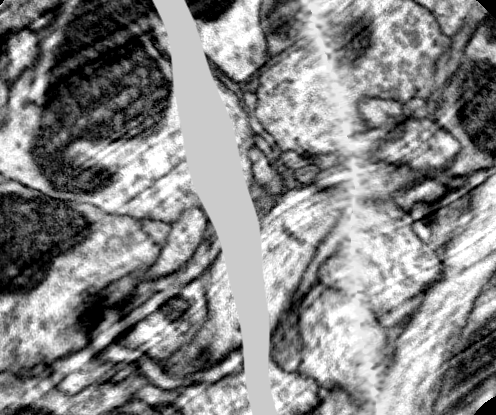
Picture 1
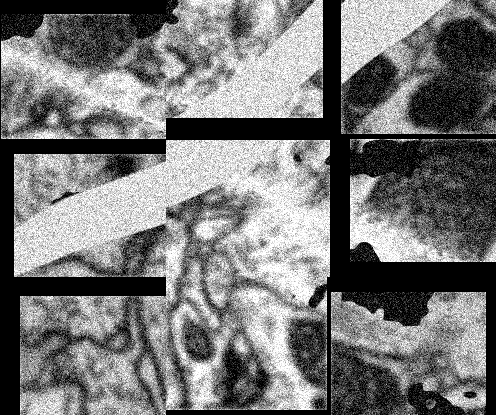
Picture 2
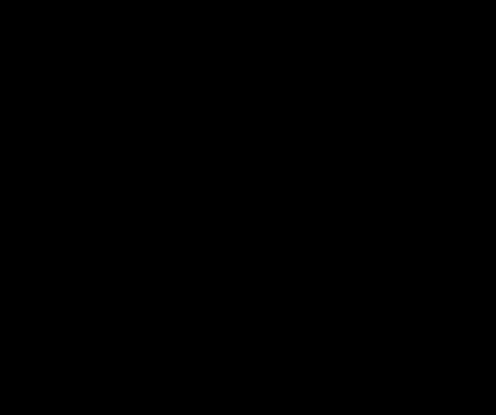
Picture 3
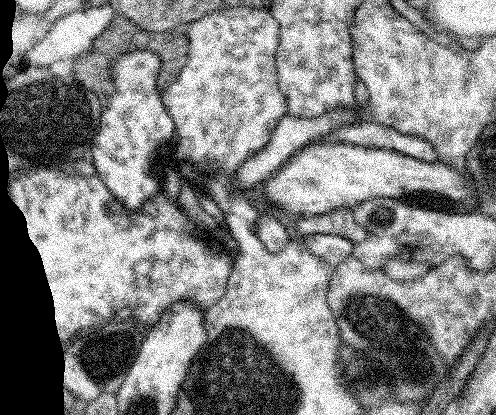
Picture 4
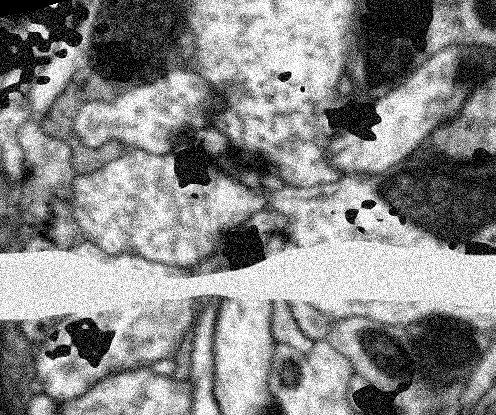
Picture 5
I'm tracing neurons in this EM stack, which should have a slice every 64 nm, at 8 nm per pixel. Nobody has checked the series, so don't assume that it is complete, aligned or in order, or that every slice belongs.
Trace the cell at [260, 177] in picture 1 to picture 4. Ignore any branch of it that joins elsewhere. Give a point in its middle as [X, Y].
[275, 236]

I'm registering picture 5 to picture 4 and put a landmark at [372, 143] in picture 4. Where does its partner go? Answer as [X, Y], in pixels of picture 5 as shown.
[209, 371]

